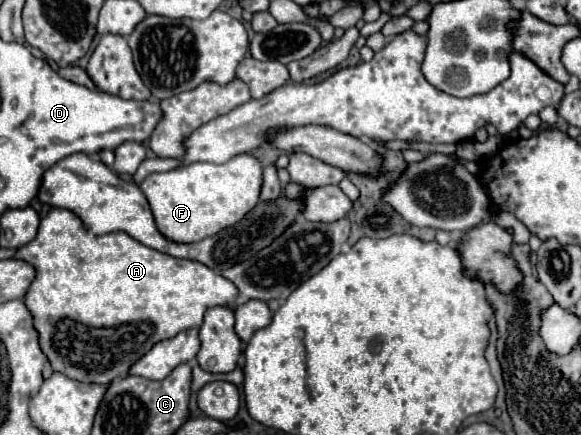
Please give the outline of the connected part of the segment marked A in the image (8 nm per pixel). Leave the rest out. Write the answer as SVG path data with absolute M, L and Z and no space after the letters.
M52 208L40 222L40 228L38 228L38 234L36 238L22 246L18 252L16 252L16 258L20 260L26 260L30 262L34 268L36 268L36 278L30 286L30 290L26 292L24 296L24 302L28 306L28 310L32 312L34 316L34 326L40 334L40 346L42 346L42 352L48 356L50 364L54 370L58 372L64 372L66 376L72 376L74 380L80 380L80 382L98 382L98 384L108 384L112 382L114 378L122 376L128 372L128 368L140 360L140 356L144 356L156 342L160 340L166 340L166 338L174 338L176 334L188 330L188 328L198 328L202 324L202 316L208 308L214 308L214 306L228 306L232 304L236 298L238 298L238 288L226 280L222 274L216 274L214 270L210 270L208 266L204 266L202 262L196 262L196 260L182 260L182 258L174 258L174 256L168 256L168 254L162 254L154 248L148 248L144 244L140 244L138 240L134 240L132 236L128 236L126 232L110 232L110 234L104 234L104 236L96 236L92 232L88 232L88 228L82 224L82 220L70 212L70 210L64 210L64 208Z

